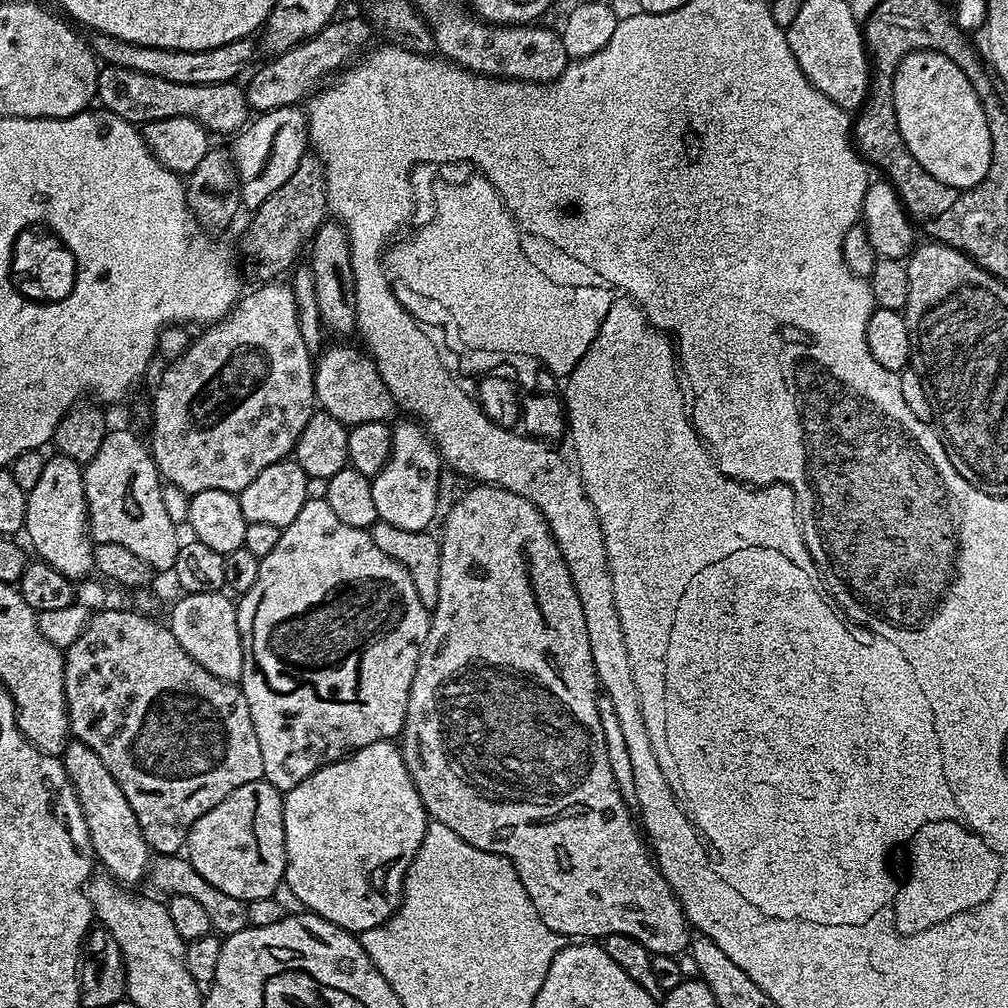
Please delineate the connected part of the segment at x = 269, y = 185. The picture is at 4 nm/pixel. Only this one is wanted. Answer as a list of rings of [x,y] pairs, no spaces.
[[[296,106],[262,112],[247,127],[235,133],[233,140],[236,141],[230,144],[230,151],[232,161],[236,164],[236,172],[240,176],[241,181],[243,181],[242,204],[245,209],[254,210],[262,202],[266,202],[266,198],[270,198],[270,194],[274,194],[274,190],[278,190],[278,186],[283,186],[286,178],[290,178],[290,174],[294,174],[294,170],[298,170],[302,158],[310,148],[308,118]]]

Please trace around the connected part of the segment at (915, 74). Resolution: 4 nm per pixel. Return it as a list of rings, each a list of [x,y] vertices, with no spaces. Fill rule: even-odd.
[[[923,48],[917,52],[907,52],[896,67],[894,76],[894,114],[898,118],[898,130],[906,150],[914,154],[918,166],[926,174],[934,174],[938,182],[957,190],[978,186],[990,171],[991,136],[986,122],[982,102],[975,93],[974,86],[966,74],[946,54]]]

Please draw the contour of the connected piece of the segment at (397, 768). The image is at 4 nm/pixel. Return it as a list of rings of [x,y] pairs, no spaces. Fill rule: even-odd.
[[[390,740],[374,742],[362,750],[351,752],[343,760],[335,760],[333,764],[318,769],[314,774],[310,774],[310,778],[298,782],[298,786],[294,786],[290,791],[283,793],[283,797],[284,849],[286,850],[283,883],[288,884],[290,890],[294,890],[294,894],[298,894],[298,898],[302,898],[307,911],[314,912],[316,915],[334,922],[339,928],[345,928],[347,932],[359,934],[374,926],[386,923],[400,906],[404,891],[404,876],[408,873],[410,862],[414,862],[414,854],[418,854],[418,850],[422,846],[422,838],[430,819],[428,811],[424,809],[422,798],[410,778],[410,770],[406,770],[403,751]]]

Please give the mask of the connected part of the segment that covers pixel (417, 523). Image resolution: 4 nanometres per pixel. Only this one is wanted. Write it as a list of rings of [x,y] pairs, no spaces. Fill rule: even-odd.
[[[412,418],[404,419],[408,420],[397,419],[391,425],[390,458],[384,469],[378,475],[371,477],[374,506],[378,510],[380,519],[390,522],[390,526],[422,532],[433,527],[432,519],[435,518],[436,507],[440,504],[442,461],[436,443],[425,433],[423,424]]]

